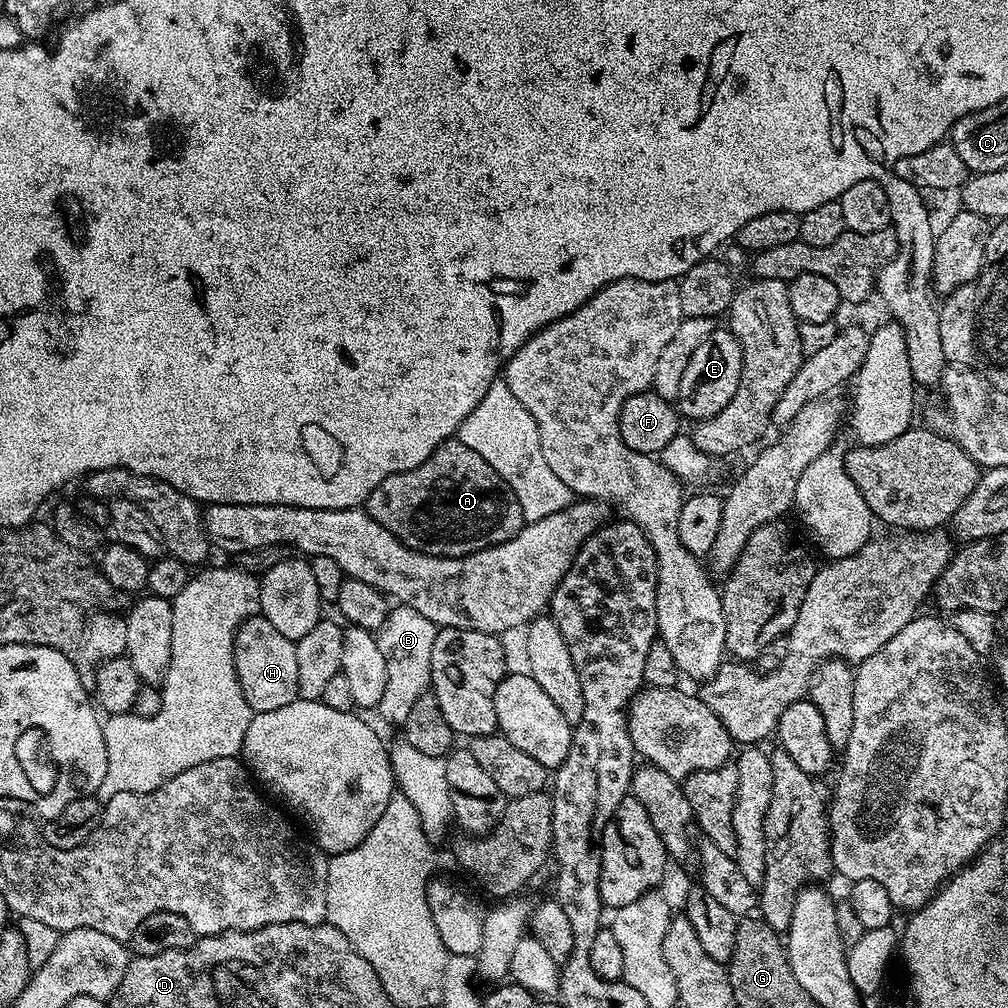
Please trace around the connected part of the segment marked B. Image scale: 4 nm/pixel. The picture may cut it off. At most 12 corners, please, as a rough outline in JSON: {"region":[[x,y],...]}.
{"region":[[396,606],[378,633],[386,694],[378,712],[403,726],[432,683],[437,626]]}

